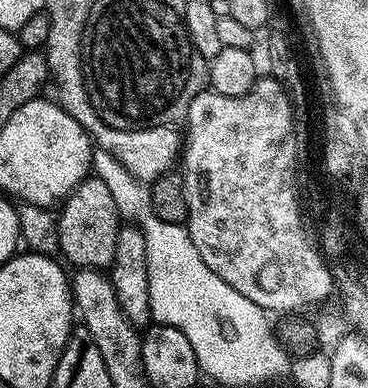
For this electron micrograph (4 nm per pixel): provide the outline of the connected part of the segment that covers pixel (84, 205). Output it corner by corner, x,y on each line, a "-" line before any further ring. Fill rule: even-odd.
94,177
82,179
71,190
71,196
64,199
58,212
59,251
68,264
76,263
76,268
94,267
110,268
115,259
117,249
117,233
121,226
121,216
117,209
117,201
113,201
113,193
109,193
109,185

